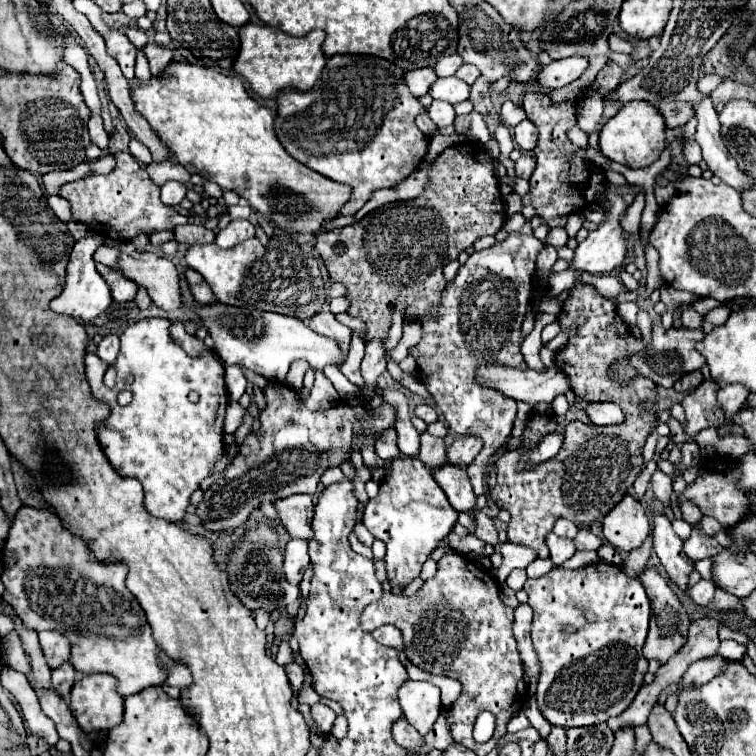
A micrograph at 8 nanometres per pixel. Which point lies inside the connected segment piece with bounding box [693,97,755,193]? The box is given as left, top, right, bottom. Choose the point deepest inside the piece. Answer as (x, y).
(708, 136)

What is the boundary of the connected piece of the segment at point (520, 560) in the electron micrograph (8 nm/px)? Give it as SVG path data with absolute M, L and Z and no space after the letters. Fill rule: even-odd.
M503 543L501 555L503 555L503 565L499 569L495 569L499 583L503 583L505 577L513 569L525 569L535 559L535 551L531 547L521 547L521 545L513 545L513 543Z

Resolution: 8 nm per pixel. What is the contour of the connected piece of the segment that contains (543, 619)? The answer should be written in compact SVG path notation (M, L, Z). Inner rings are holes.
M593 563L579 569L553 567L543 577L527 579L523 589L529 593L533 609L531 639L541 665L535 697L543 717L557 727L583 727L623 713L641 689L643 675L647 673L647 659L641 647L649 629L651 605L643 583L637 577L627 577L617 565ZM589 613L593 621L587 619ZM563 625L569 625L571 631L563 631Z

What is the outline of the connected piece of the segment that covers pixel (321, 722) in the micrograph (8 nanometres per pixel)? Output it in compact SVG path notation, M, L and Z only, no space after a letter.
M315 703L311 707L311 717L313 717L313 721L315 721L315 725L317 725L317 729L321 733L329 733L331 731L331 725L333 725L333 721L335 721L337 715L327 705Z

